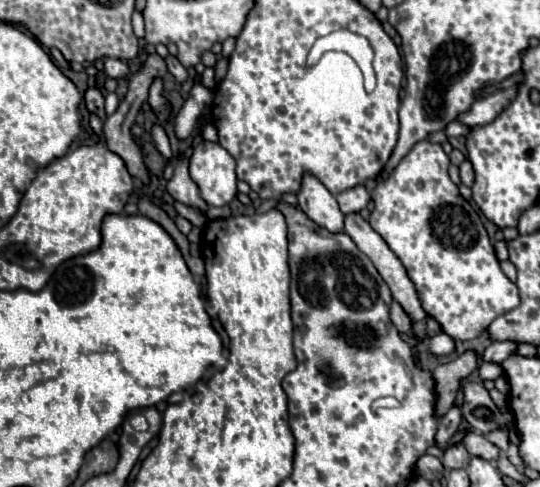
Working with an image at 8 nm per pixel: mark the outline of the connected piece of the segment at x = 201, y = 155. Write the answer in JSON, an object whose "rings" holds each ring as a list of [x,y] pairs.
{"rings":[[[201,140],[195,146],[189,174],[209,206],[227,206],[237,194],[235,158],[219,142]]]}

